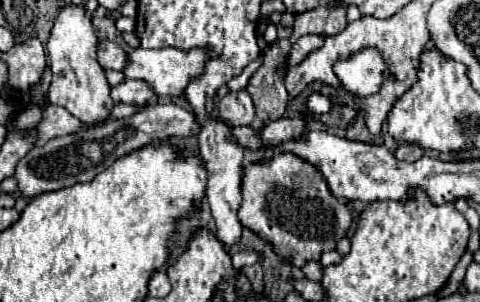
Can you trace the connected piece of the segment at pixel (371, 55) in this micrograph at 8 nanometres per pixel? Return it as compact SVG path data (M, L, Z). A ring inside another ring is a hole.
M374 46L362 48L346 60L336 60L334 74L350 96L372 96L388 80L388 64Z

